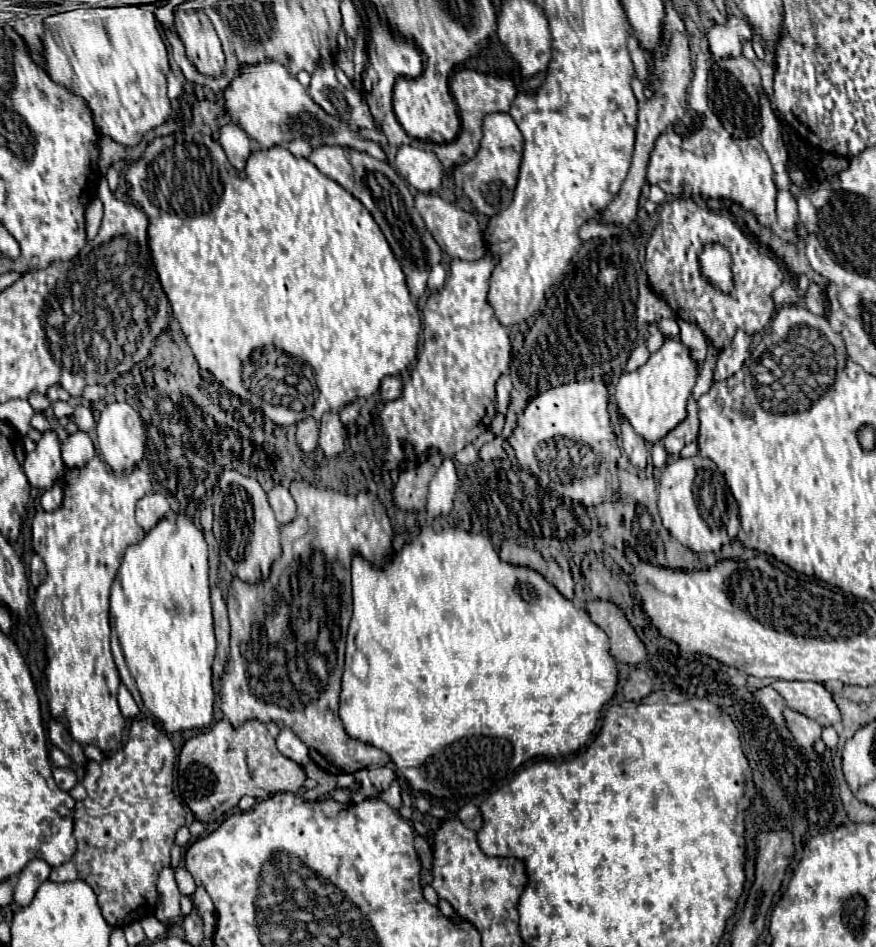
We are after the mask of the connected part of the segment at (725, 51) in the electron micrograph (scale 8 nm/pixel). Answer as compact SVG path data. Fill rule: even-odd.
M728 17L726 25L714 25L712 29L708 29L706 35L706 43L710 53L716 59L722 57L738 57L742 55L742 41L752 37L752 29L750 23L744 17Z

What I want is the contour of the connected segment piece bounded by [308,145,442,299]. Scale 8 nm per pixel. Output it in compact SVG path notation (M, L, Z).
M320 145L310 151L308 159L314 161L314 165L318 165L318 169L322 169L322 173L326 173L330 179L338 181L346 191L350 191L358 201L362 201L362 205L372 213L372 217L380 225L382 233L386 235L396 259L402 265L402 271L406 275L412 297L418 299L426 289L426 279L430 275L432 265L440 263L442 251L440 251L438 243L432 239L432 235L428 233L422 217L414 209L414 197L412 197L406 181L400 179L400 175L392 169L390 163L374 159L368 153L360 153L350 147Z

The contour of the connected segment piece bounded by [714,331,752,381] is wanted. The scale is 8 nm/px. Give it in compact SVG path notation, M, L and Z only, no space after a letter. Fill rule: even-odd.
M738 331L732 345L728 345L726 349L720 351L716 369L714 369L714 381L726 379L734 373L738 373L744 365L744 361L750 357L750 349L752 349L752 337L744 331Z

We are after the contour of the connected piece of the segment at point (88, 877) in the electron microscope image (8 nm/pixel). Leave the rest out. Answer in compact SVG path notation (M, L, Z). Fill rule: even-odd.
M136 719L136 721L132 721L132 725L130 725L128 741L126 741L126 745L124 745L122 749L118 749L114 755L108 755L108 757L106 757L104 761L100 761L100 763L88 761L88 765L86 765L86 775L84 775L82 785L86 787L88 797L86 797L84 801L78 801L76 807L74 807L74 837L76 837L76 841L78 841L78 849L76 849L74 857L72 857L68 863L64 863L64 865L52 869L50 881L56 881L56 883L62 883L62 881L78 881L78 879L86 881L86 883L94 889L94 893L96 893L96 897L98 897L98 905L100 905L100 909L102 909L104 919L106 919L110 925L114 925L114 927L124 927L124 925L128 925L130 921L140 921L140 919L144 919L144 917L154 915L156 901L158 901L158 891L156 891L158 873L160 873L166 865L170 865L170 849L172 849L172 845L174 845L174 835L176 835L176 831L186 823L186 811L184 811L182 803L178 801L178 797L174 795L174 791L172 791L172 787L174 787L175 761L176 751L174 751L174 745L170 743L170 739L166 737L166 733L162 733L162 731L160 731L158 727L154 727L152 723L146 723L146 721L138 721L138 719Z

